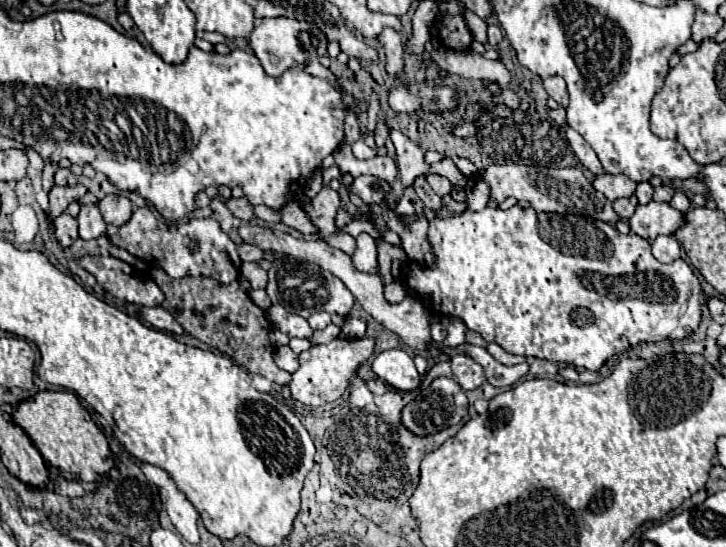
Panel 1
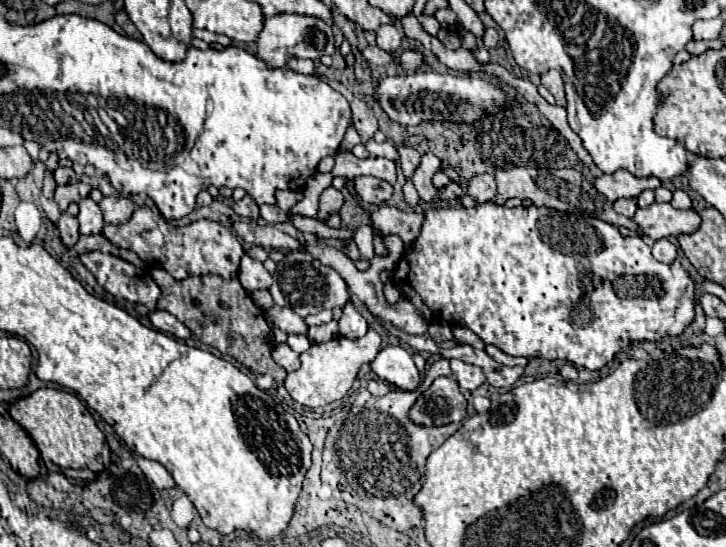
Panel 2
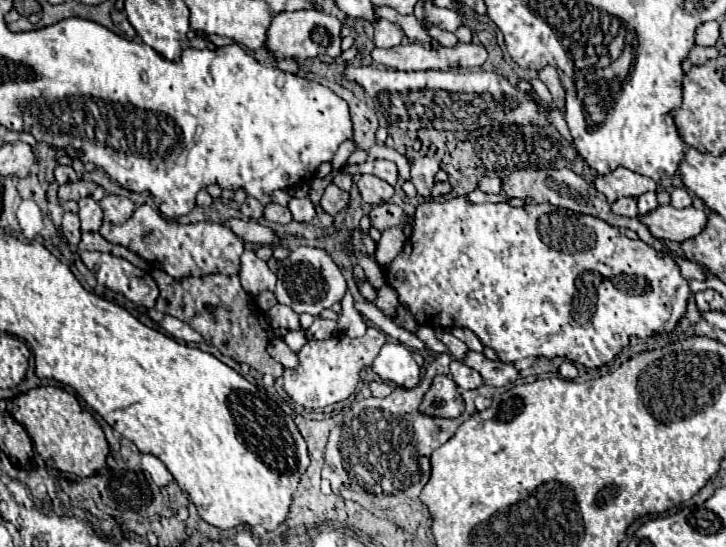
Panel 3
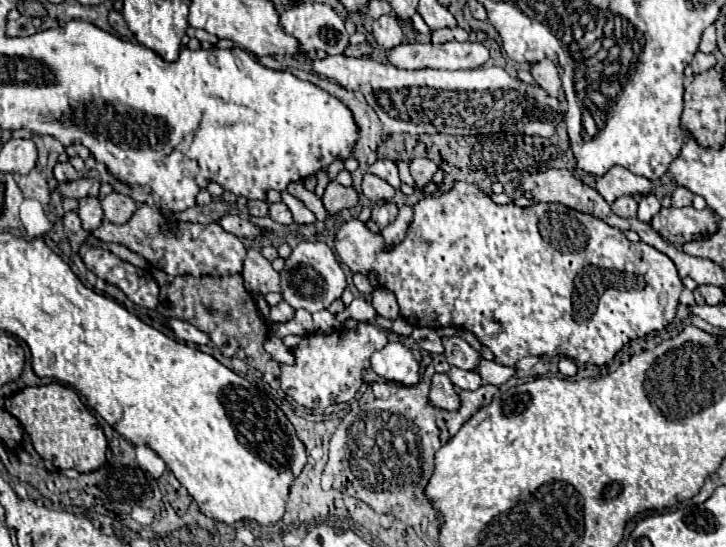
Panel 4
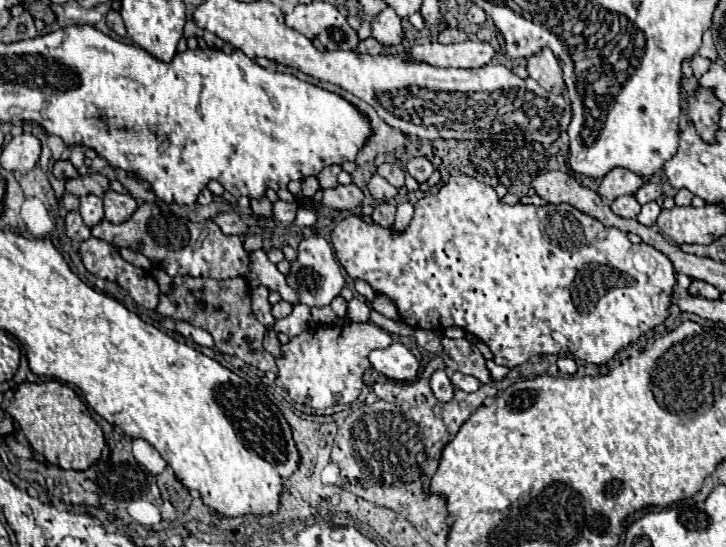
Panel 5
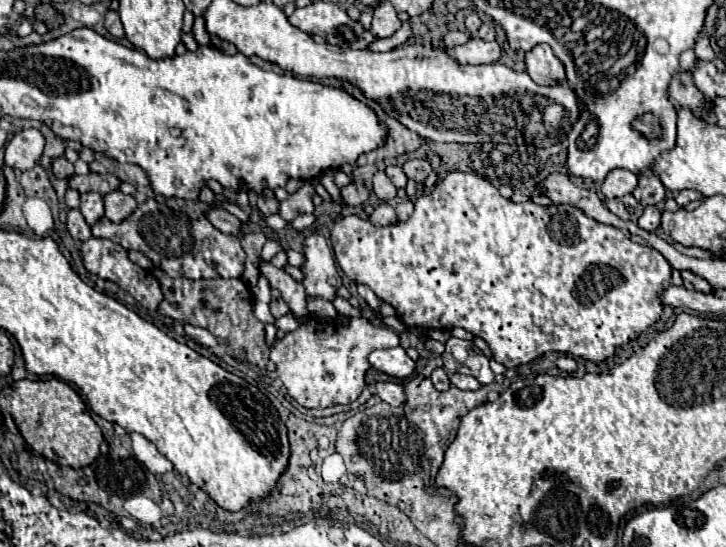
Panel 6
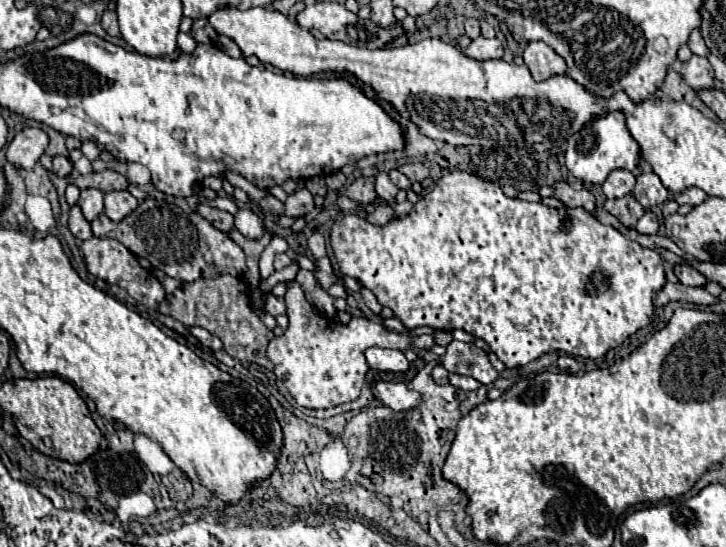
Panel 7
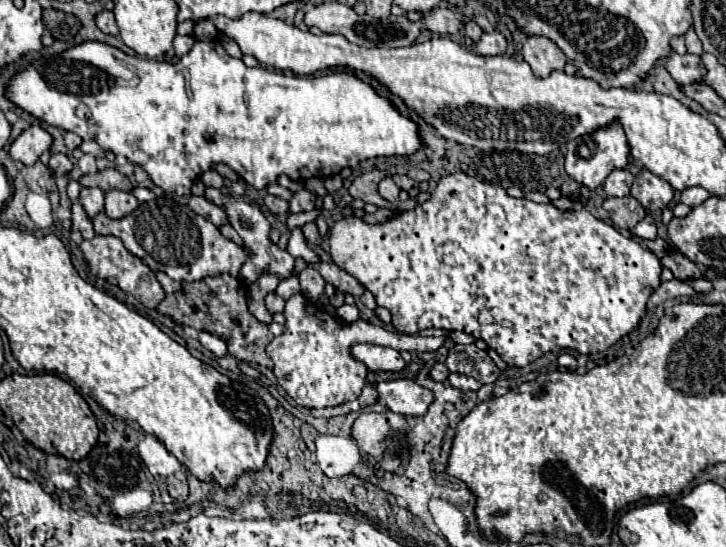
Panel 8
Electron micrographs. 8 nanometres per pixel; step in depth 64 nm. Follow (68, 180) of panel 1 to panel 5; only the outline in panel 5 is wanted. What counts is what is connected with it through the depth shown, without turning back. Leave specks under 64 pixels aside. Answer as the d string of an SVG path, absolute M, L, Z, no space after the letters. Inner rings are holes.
M56 160L56 164L54 164L54 176L60 178L60 180L68 180L68 178L76 178L78 172L72 166L70 160Z

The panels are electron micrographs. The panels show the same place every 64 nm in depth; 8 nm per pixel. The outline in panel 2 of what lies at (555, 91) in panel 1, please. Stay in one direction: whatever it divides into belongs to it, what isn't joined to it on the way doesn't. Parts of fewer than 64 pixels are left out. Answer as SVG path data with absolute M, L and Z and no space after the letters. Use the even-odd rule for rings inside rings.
M548 70L546 74L542 74L542 84L552 92L552 96L556 98L558 106L566 106L566 98L564 98L564 82L558 70Z

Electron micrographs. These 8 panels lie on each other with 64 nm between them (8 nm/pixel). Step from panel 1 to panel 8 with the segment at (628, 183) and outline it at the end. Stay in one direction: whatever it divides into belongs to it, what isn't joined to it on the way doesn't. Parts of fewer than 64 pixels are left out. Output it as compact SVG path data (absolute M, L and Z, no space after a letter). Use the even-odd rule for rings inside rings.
M626 168L614 170L614 172L606 178L606 182L604 182L604 192L606 192L608 196L618 196L618 198L628 196L628 194L630 194L632 180L634 180L634 176L632 176Z

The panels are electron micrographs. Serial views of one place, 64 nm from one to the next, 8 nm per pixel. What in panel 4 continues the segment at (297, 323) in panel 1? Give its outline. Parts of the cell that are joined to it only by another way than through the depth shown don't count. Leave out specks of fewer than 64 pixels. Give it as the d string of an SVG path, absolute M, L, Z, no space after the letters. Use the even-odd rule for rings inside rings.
M284 300L278 302L276 306L272 306L272 310L270 310L270 320L272 320L274 324L278 324L278 322L288 322L292 316L294 316L294 308L292 308L290 304L286 304Z

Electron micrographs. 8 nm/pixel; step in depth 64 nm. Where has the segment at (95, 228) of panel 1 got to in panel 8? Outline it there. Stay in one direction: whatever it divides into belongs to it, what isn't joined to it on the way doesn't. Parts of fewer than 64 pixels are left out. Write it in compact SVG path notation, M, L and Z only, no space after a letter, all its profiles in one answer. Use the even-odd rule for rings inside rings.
M82 188L78 200L90 218L104 210L104 192L100 188Z

